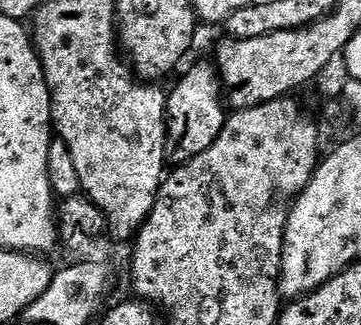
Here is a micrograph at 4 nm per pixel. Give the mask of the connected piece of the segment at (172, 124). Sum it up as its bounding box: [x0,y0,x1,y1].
[166,62,228,165]

